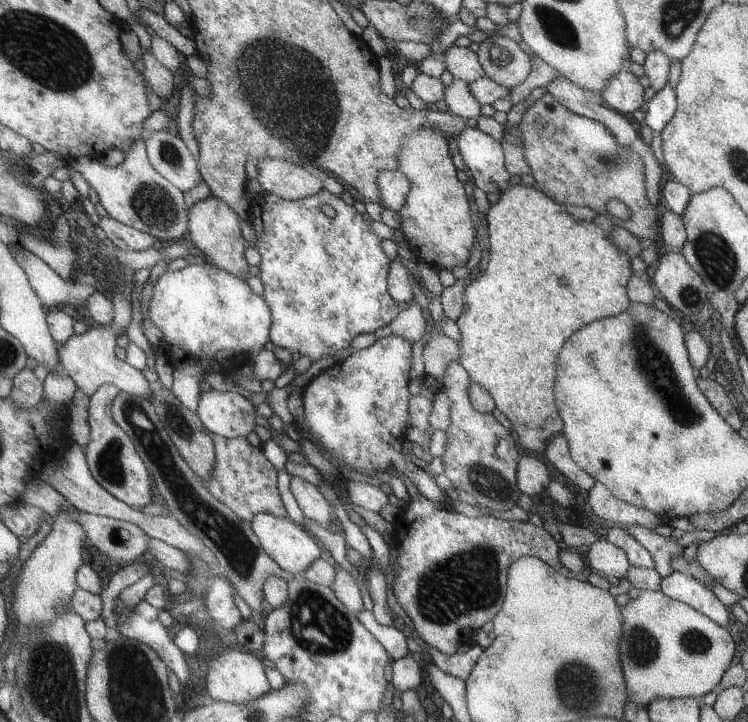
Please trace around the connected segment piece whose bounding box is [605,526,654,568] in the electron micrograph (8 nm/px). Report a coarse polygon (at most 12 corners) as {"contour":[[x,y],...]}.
{"contour":[[620,526],[608,527],[606,541],[626,551],[632,566],[654,568],[653,554]]}

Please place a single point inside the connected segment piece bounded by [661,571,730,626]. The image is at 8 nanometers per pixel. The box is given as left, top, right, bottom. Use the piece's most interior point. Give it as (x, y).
(682, 587)

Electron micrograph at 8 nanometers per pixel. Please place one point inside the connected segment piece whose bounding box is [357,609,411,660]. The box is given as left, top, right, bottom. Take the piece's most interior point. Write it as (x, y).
(394, 640)

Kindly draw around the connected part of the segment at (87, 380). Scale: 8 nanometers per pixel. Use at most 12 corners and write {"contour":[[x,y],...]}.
{"contour":[[116,326],[72,335],[61,370],[92,396],[102,384],[150,400],[141,370],[116,358]]}

